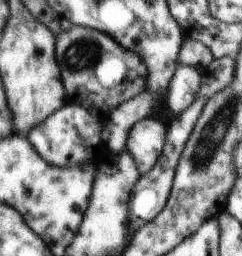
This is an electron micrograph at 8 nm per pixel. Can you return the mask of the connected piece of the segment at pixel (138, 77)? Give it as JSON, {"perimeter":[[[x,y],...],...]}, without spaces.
{"perimeter":[[[73,26],[60,33],[56,36],[56,54],[67,97],[87,108],[102,123],[118,105],[140,95],[147,88],[148,67],[144,61],[100,30]]]}

